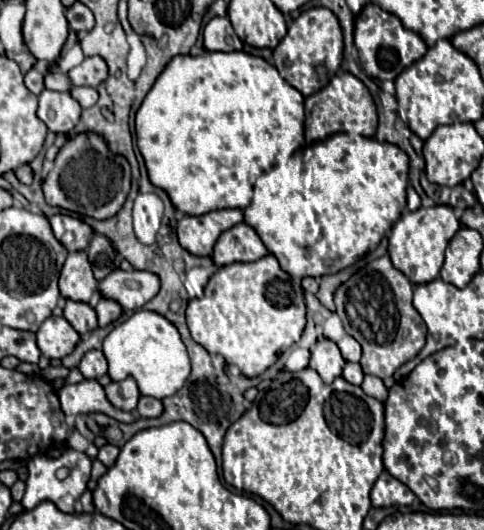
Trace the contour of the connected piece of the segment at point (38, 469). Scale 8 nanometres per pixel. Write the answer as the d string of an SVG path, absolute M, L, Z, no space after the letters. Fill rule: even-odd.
M65 449L65 453L57 459L51 457L43 457L43 455L35 455L29 459L29 477L27 477L27 489L25 489L25 497L21 501L21 505L25 509L33 509L43 501L53 501L57 505L59 511L63 513L75 513L75 503L79 501L79 497L87 491L87 483L91 479L91 467L93 467L93 459L87 457L85 453L77 453L73 449ZM59 467L71 467L71 475L65 481L57 479L57 469Z

